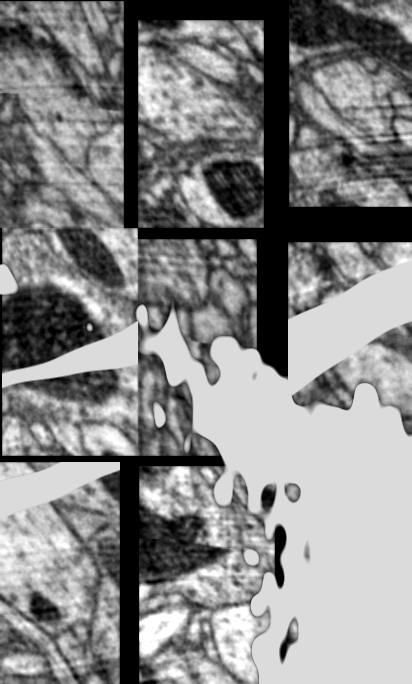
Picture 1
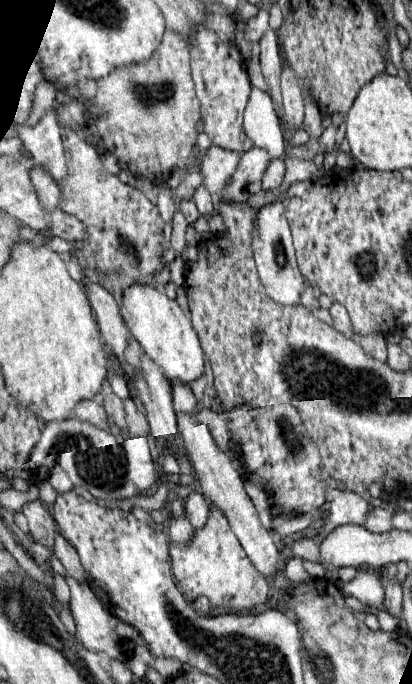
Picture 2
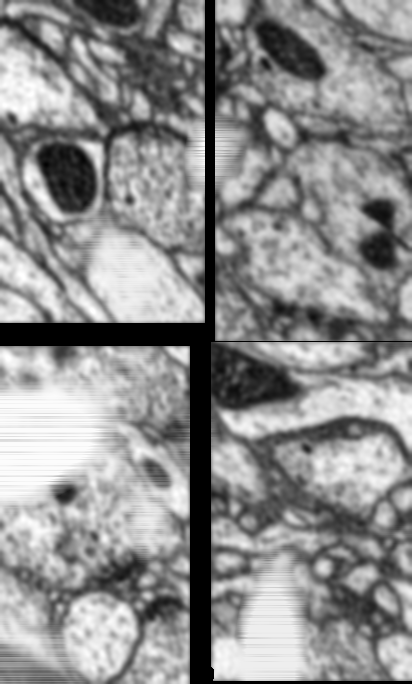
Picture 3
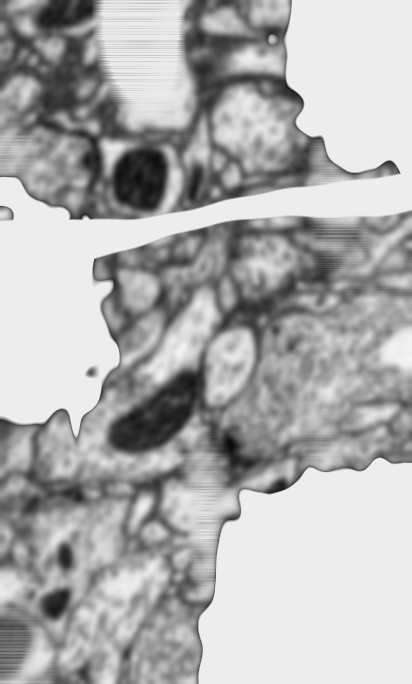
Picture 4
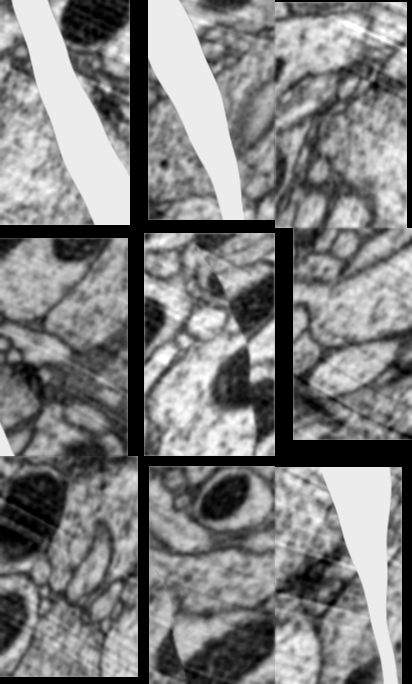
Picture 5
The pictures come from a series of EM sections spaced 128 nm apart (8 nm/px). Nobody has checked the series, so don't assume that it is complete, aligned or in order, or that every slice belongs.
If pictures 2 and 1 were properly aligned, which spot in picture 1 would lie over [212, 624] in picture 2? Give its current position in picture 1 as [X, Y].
[356, 52]

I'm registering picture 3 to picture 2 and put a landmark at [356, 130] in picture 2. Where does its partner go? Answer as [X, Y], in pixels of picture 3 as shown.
[121, 616]

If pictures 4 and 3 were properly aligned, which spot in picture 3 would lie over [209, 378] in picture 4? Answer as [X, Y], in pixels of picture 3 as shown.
[233, 3]

